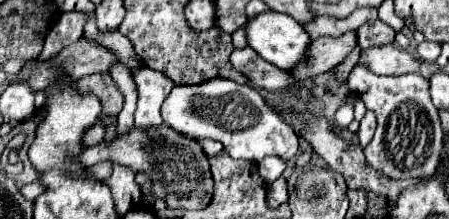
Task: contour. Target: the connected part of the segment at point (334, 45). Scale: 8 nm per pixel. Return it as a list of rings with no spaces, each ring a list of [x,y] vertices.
[[[353,30],[345,32],[341,36],[335,36],[335,38],[321,36],[309,44],[309,60],[293,74],[301,82],[301,80],[313,78],[321,72],[333,70],[349,56],[349,52],[353,52],[353,48],[357,48],[357,34]]]

